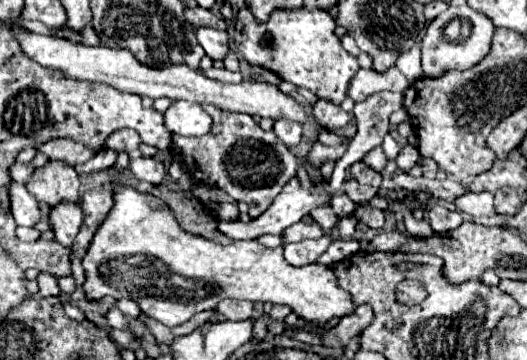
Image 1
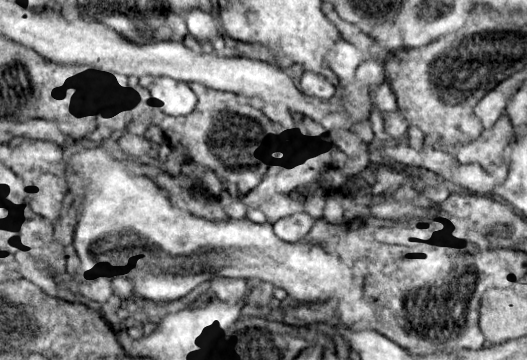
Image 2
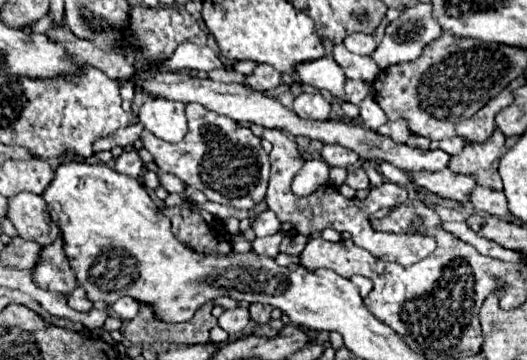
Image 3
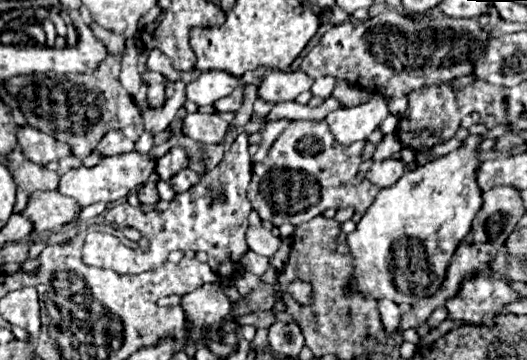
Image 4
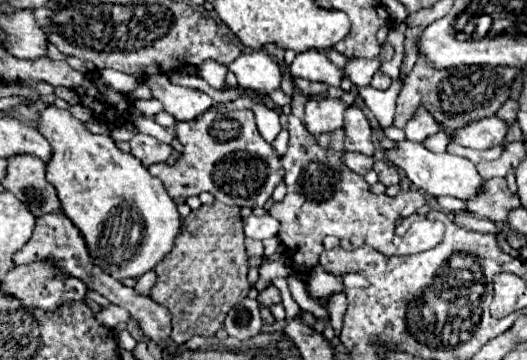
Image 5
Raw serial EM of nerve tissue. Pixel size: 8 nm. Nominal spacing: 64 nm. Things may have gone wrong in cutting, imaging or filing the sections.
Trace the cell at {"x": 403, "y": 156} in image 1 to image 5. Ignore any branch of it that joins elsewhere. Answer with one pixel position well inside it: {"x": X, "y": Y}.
{"x": 422, "y": 125}

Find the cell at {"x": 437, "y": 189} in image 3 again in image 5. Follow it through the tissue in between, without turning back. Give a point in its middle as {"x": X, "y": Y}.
{"x": 495, "y": 203}

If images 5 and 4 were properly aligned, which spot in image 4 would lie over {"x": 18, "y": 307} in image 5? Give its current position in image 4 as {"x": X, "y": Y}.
{"x": 511, "y": 331}

